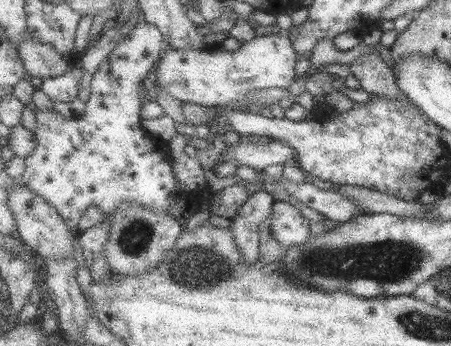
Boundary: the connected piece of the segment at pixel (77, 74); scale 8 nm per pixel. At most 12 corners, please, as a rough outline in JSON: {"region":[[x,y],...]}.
{"region":[[83,69],[44,79],[39,89],[54,102],[79,98]]}

